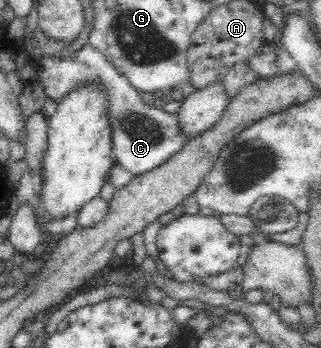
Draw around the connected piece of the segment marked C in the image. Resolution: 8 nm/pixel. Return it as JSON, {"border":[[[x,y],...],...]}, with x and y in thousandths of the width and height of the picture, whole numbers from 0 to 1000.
{"border":[[[277,124],[218,158],[212,170],[181,170],[178,161],[181,155],[168,164],[131,164],[115,178],[87,170],[84,190],[69,204],[56,201],[65,221],[78,224],[78,247],[93,247],[109,227],[118,227],[131,233],[143,279],[184,293],[224,250],[302,227],[308,244],[340,264],[340,345],[352,388],[355,466],[411,503],[427,506],[480,489],[555,440],[589,402],[561,371],[551,328],[449,299],[430,259],[414,253],[399,227],[377,218],[324,158]]]}

